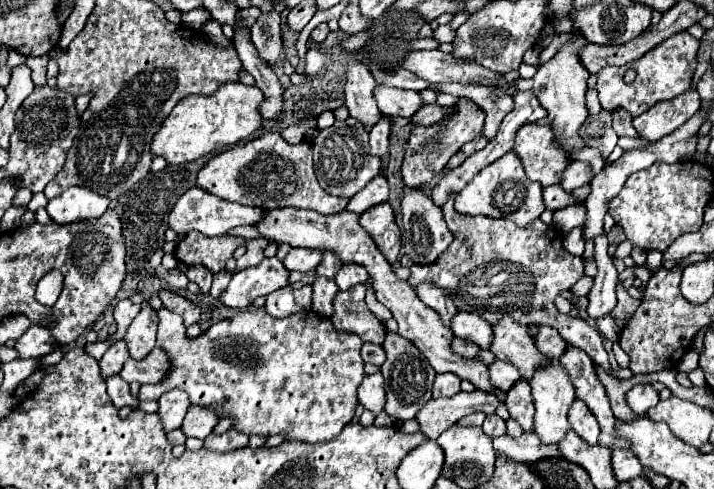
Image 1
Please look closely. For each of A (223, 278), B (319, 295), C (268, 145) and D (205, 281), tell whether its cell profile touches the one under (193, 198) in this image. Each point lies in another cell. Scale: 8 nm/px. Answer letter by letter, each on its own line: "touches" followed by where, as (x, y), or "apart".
A: apart
B: apart
C: touches (228, 200)
D: apart

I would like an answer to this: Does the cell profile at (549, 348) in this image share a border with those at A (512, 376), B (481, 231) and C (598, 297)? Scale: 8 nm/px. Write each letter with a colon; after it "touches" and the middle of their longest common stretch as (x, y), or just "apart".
A: apart
B: touches (557, 332)
C: apart

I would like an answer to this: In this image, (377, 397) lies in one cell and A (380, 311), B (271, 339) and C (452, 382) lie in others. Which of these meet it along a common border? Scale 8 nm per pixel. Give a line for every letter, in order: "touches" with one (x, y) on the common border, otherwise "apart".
A: apart
B: touches (357, 387)
C: apart

